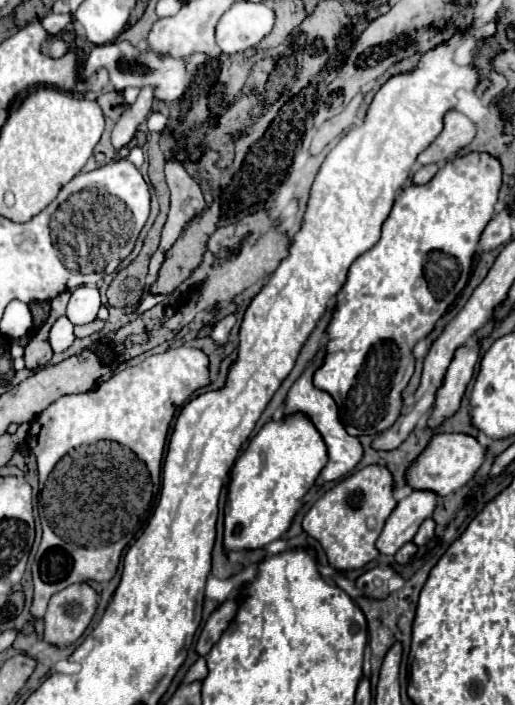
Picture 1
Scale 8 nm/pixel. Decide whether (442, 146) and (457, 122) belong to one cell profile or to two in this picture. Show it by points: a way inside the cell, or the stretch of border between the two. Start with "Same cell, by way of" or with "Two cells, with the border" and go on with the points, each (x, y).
Same cell, by way of (451, 133)

